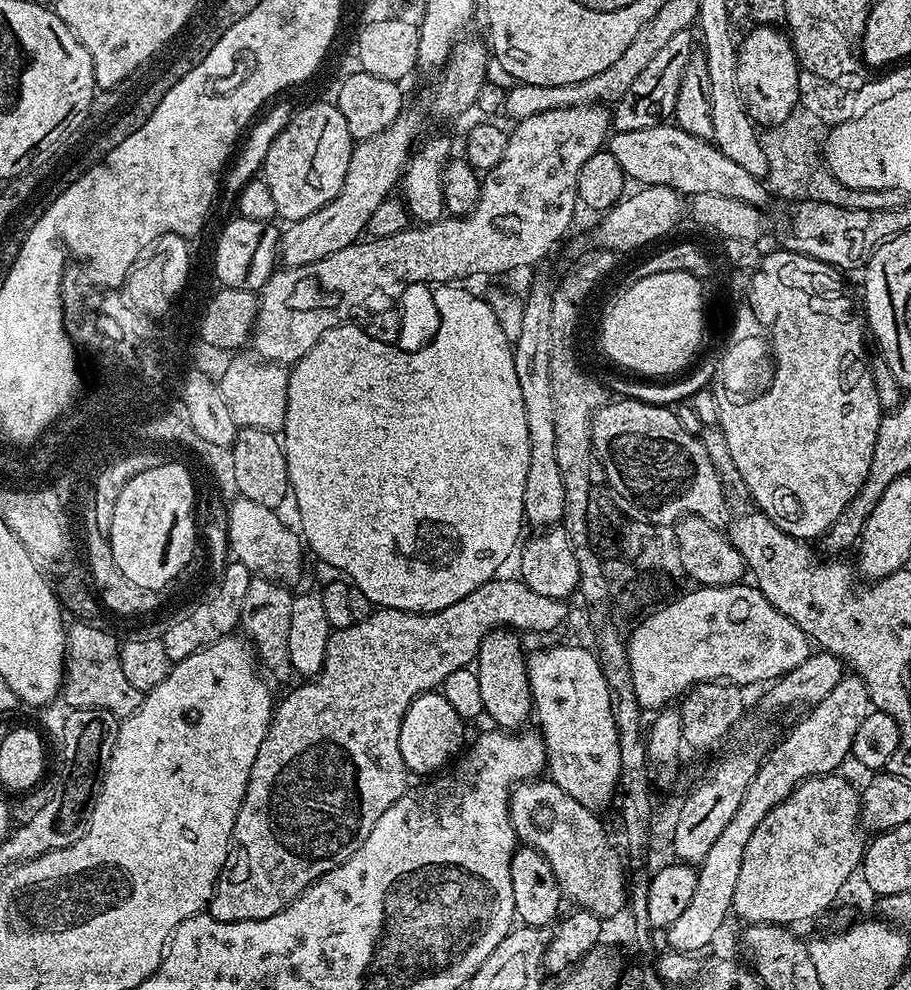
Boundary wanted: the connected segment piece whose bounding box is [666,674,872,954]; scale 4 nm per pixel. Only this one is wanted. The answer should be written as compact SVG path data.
M846 674L822 702L807 711L808 716L791 730L789 736L779 739L760 765L750 786L746 788L737 813L726 829L722 830L722 834L718 834L714 846L706 850L706 858L700 861L696 874L700 883L698 890L694 890L690 906L686 906L684 913L666 930L667 947L671 951L700 954L719 934L724 919L731 913L734 891L738 884L745 848L750 842L750 834L770 809L781 804L793 792L796 785L810 777L831 775L840 769L838 767L851 755L853 739L857 736L859 726L871 711L867 686L859 676Z

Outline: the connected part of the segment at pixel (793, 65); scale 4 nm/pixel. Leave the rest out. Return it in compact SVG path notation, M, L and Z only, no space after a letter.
M756 26L756 29L738 44L738 86L748 115L757 125L783 124L787 116L797 111L800 102L798 78L802 71L787 31L776 26Z

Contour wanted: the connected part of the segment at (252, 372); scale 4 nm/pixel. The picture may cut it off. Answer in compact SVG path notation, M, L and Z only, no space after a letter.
M234 359L223 372L222 378L219 377L220 389L237 425L243 428L266 429L268 432L279 433L285 422L289 371L285 365L252 360Z

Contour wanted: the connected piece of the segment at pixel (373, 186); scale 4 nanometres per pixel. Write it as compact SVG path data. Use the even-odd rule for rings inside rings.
M401 114L382 134L374 134L374 138L359 141L350 154L350 166L346 170L346 178L342 182L340 193L329 204L322 206L322 210L314 210L314 214L301 220L293 220L285 227L288 229L282 232L278 240L278 256L283 267L297 268L313 264L346 246L357 243L365 235L370 222L370 214L374 214L374 210L378 210L378 206L382 206L382 202L387 196L393 195L395 188L392 187L395 184L397 187L401 183L404 169L408 167L409 159L413 155L414 145L417 143L416 120L408 115Z

